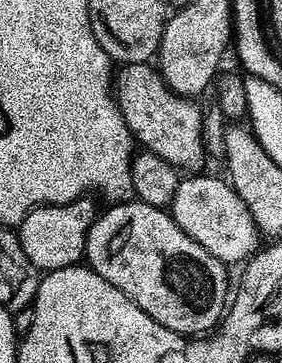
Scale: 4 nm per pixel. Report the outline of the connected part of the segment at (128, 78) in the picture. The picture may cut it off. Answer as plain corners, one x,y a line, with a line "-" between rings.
151,62
126,63
115,72
114,94
122,117
133,140
143,150
153,151
162,161
170,161
177,169
196,169
206,159
204,116
199,102
171,91
159,70

